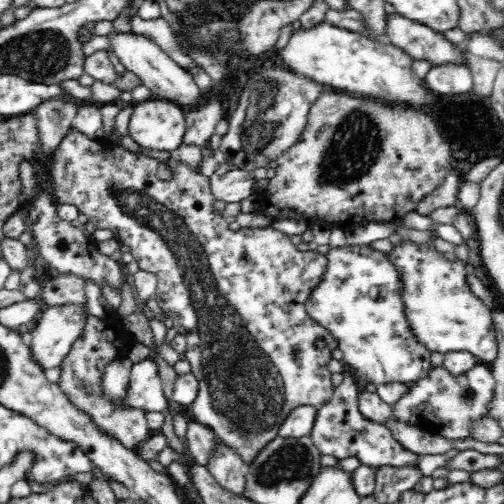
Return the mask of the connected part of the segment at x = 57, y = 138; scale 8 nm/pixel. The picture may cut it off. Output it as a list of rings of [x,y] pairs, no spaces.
[[[62,94],[41,101],[34,110],[42,140],[40,158],[46,158],[58,147],[63,140],[63,135],[73,128],[72,122],[76,117],[77,107],[74,105],[73,98]]]

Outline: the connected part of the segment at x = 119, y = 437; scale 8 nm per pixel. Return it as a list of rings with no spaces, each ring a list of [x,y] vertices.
[[[90,316],[86,318],[86,326],[83,326],[79,331],[78,338],[74,340],[74,344],[71,345],[70,352],[63,359],[60,366],[60,378],[58,378],[58,389],[62,390],[62,393],[66,395],[66,400],[70,401],[70,404],[74,405],[74,408],[86,413],[88,419],[94,428],[98,429],[98,432],[103,436],[108,436],[111,440],[118,442],[118,444],[126,447],[130,451],[138,450],[143,443],[146,443],[152,436],[153,431],[147,425],[146,417],[144,417],[144,410],[140,408],[131,408],[126,401],[121,398],[112,399],[108,393],[106,393],[104,387],[104,374],[106,366],[110,366],[112,362],[118,356],[118,330],[108,326],[108,320],[102,320],[102,318],[96,318],[96,316]]]

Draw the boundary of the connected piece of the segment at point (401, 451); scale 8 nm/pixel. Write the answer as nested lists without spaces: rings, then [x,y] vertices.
[[[344,368],[342,371],[342,384],[333,391],[333,397],[322,406],[317,406],[314,424],[310,430],[310,439],[320,454],[334,456],[338,460],[343,458],[356,458],[360,464],[369,467],[376,466],[417,466],[419,456],[402,447],[392,436],[390,429],[382,423],[366,418],[359,409],[359,392],[363,389],[353,370]]]

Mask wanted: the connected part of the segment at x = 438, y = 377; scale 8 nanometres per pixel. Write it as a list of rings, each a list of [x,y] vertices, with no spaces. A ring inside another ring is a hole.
[[[480,362],[474,368],[462,377],[454,377],[448,374],[443,367],[434,367],[429,373],[421,379],[417,380],[417,385],[413,388],[412,393],[406,393],[402,400],[398,401],[393,407],[393,416],[397,416],[402,422],[408,424],[420,424],[430,431],[435,431],[446,438],[468,438],[470,437],[470,420],[472,418],[480,418],[480,416],[488,416],[488,402],[492,400],[492,390],[494,390],[495,380],[490,372],[488,364]]]

